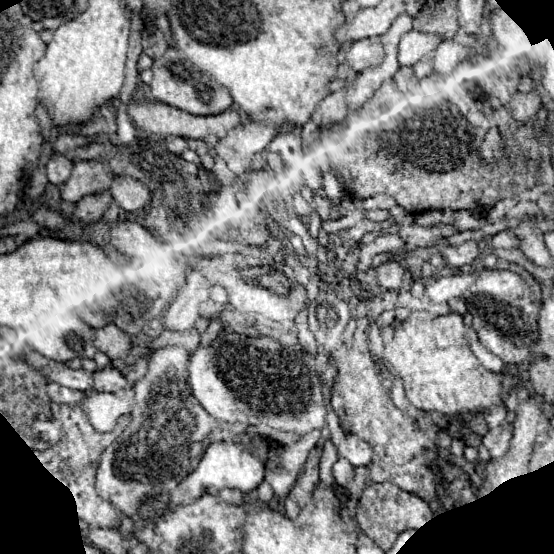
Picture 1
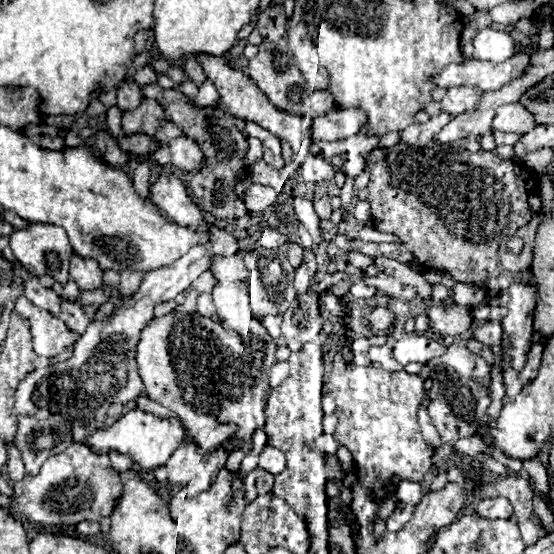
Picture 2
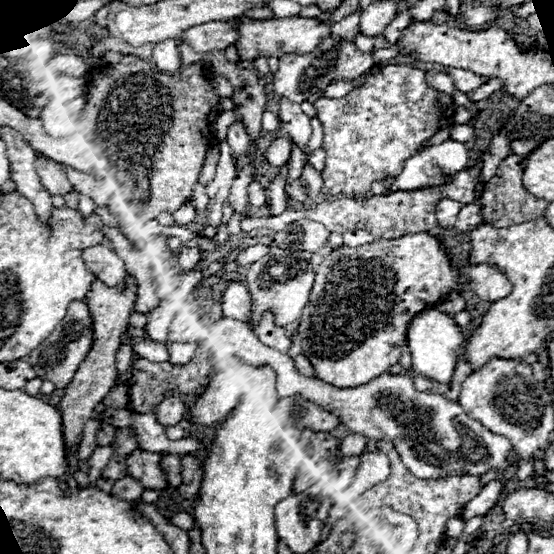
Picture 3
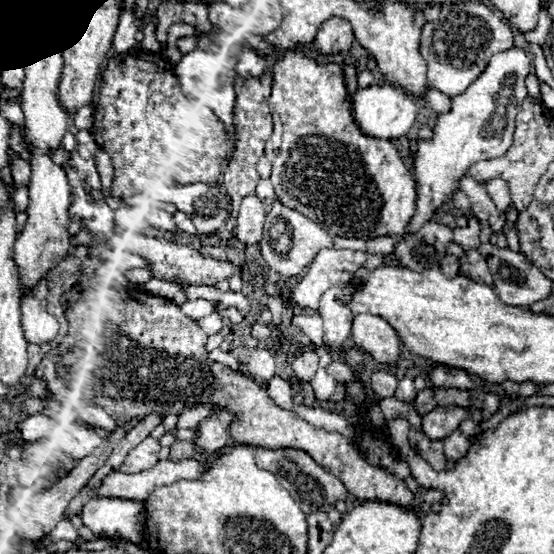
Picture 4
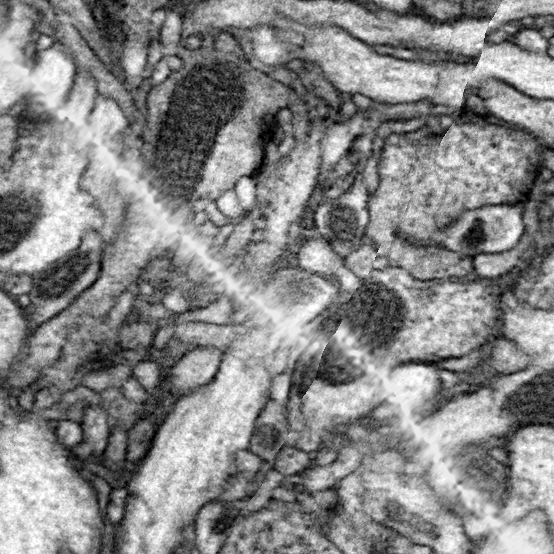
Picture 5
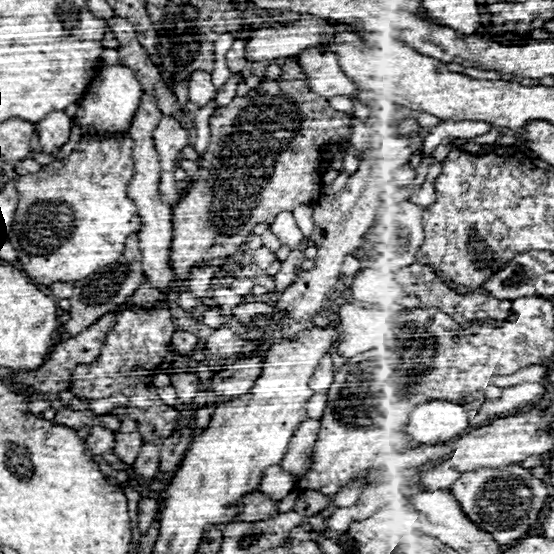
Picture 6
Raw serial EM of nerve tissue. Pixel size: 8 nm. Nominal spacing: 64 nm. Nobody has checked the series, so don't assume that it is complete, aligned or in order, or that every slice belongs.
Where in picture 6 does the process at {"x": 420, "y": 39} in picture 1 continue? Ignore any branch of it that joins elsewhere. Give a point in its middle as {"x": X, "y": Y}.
{"x": 201, "y": 91}

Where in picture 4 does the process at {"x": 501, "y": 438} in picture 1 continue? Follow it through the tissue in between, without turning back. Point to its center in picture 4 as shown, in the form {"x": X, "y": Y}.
{"x": 124, "y": 40}

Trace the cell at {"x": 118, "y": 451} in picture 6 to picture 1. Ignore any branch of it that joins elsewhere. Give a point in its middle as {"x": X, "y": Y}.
{"x": 89, "y": 177}

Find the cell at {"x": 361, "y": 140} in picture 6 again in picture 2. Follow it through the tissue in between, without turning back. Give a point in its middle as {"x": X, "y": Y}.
{"x": 389, "y": 286}

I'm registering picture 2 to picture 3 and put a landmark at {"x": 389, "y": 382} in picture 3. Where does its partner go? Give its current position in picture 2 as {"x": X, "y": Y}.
{"x": 125, "y": 380}

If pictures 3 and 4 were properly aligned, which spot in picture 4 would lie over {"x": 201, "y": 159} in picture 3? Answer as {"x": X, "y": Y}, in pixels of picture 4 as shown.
{"x": 159, "y": 302}

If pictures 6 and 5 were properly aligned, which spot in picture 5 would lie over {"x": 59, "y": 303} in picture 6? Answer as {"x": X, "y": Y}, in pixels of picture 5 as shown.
{"x": 18, "y": 299}

